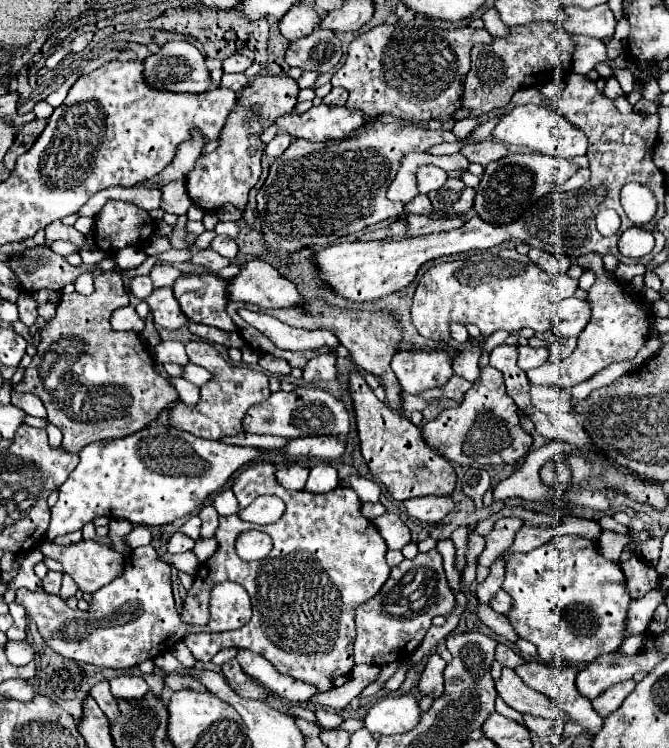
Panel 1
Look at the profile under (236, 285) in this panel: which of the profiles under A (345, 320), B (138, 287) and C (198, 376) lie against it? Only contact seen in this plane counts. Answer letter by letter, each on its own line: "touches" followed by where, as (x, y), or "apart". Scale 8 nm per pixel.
A: touches (284, 307)
B: apart
C: apart

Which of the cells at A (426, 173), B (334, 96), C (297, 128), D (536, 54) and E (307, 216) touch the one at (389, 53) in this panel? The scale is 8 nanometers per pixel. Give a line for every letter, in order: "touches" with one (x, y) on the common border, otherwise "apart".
A: apart
B: touches (347, 92)
C: touches (359, 109)
D: touches (469, 67)
E: touches (408, 121)

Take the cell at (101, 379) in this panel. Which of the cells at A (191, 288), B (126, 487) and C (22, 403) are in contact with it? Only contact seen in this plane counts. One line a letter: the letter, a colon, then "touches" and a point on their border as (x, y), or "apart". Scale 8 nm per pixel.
A: apart
B: touches (114, 438)
C: touches (37, 396)

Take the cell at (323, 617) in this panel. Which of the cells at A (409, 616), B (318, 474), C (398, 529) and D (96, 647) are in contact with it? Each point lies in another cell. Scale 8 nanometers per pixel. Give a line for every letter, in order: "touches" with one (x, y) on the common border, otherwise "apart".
A: touches (357, 607)
B: touches (322, 492)
C: touches (381, 535)
D: touches (181, 619)

